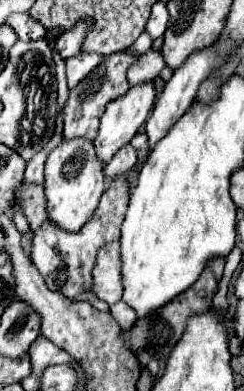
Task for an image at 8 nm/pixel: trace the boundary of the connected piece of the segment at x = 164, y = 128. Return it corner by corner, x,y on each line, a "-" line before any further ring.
207,47
203,49
203,53
195,53
195,57
191,57
191,61
187,61
187,65
183,65
183,69
177,69
173,73
173,77
169,79
169,83
165,85
165,89
159,93
153,113
145,123
145,133
149,137
149,153
153,151
153,147
167,135
167,131
175,125
175,121
187,111
187,107
193,103
195,93
201,85
201,81
207,77
207,73
219,63
219,55
215,51
215,47

